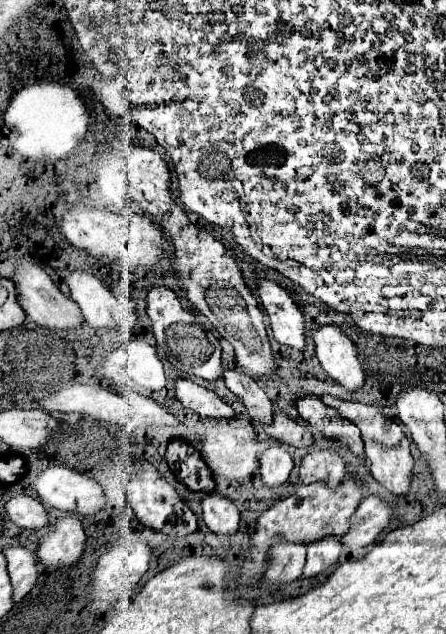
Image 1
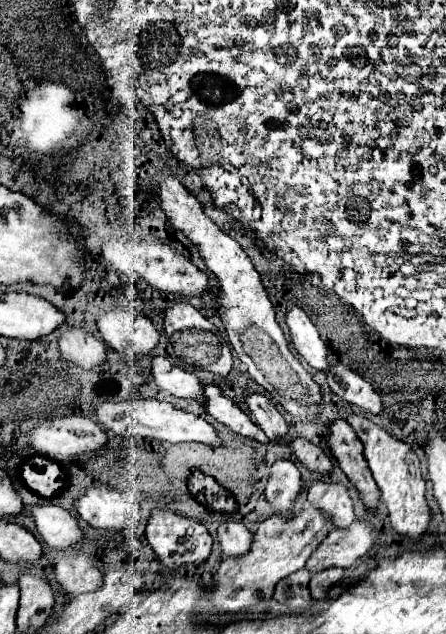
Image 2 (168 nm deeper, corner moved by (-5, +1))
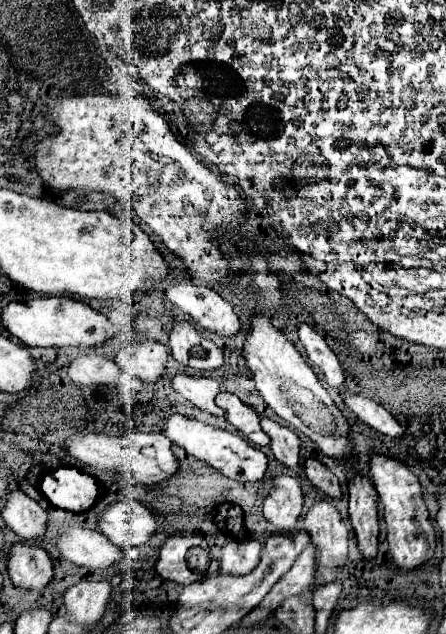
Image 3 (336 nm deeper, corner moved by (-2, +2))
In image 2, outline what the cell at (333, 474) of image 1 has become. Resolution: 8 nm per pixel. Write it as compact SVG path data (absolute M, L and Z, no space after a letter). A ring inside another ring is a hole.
M316 479L308 485L308 501L322 509L336 527L344 529L354 521L352 499L344 483L334 483L330 479Z

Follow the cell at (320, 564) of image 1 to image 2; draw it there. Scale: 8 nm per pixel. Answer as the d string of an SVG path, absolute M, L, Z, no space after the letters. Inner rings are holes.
M324 569L322 573L312 573L310 577L310 593L316 599L324 599L326 591L338 583L344 575L344 569Z

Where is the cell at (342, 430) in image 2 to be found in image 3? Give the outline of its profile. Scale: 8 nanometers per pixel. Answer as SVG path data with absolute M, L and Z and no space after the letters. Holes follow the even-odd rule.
M365 476L349 480L349 520L353 524L357 546L363 560L373 560L377 556L377 492L373 482Z

